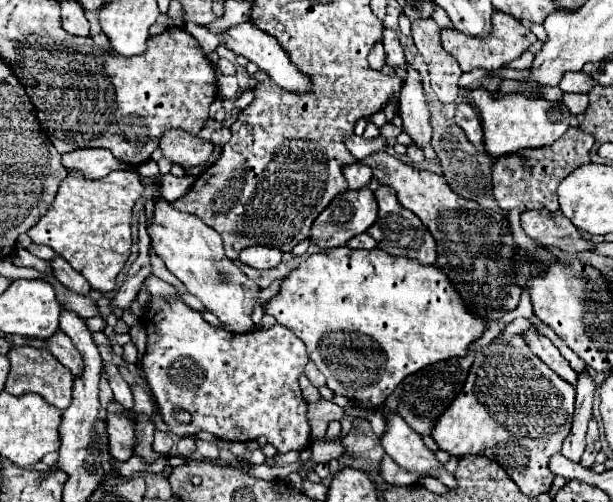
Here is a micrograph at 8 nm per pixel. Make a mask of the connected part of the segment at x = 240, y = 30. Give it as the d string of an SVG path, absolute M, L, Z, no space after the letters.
M250 21L233 25L222 33L212 33L204 25L196 25L196 23L186 23L184 29L198 41L198 45L202 47L204 53L210 53L218 45L224 44L236 55L244 55L248 61L254 61L260 69L264 69L272 77L272 81L276 85L280 85L284 89L290 89L290 91L300 91L300 93L310 89L308 77L302 77L302 73L298 73L298 69L294 69L294 65L290 65L290 59L286 57L286 51L278 45L278 41L274 41L274 37L266 37L266 33L262 33L260 29L254 29L254 25Z

